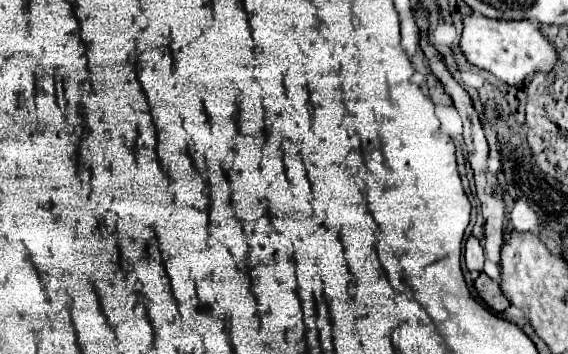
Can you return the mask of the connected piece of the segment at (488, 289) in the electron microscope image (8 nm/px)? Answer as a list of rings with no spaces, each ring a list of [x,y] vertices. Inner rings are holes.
[[[484,272],[476,278],[474,288],[476,288],[476,292],[480,294],[480,298],[482,298],[492,310],[496,310],[496,312],[504,312],[504,310],[510,306],[510,302],[504,298],[500,286],[498,286],[492,278],[488,278]]]

